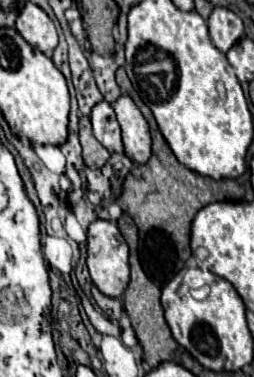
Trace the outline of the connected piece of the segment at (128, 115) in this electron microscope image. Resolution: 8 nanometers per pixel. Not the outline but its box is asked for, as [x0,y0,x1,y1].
[112,94,150,164]

